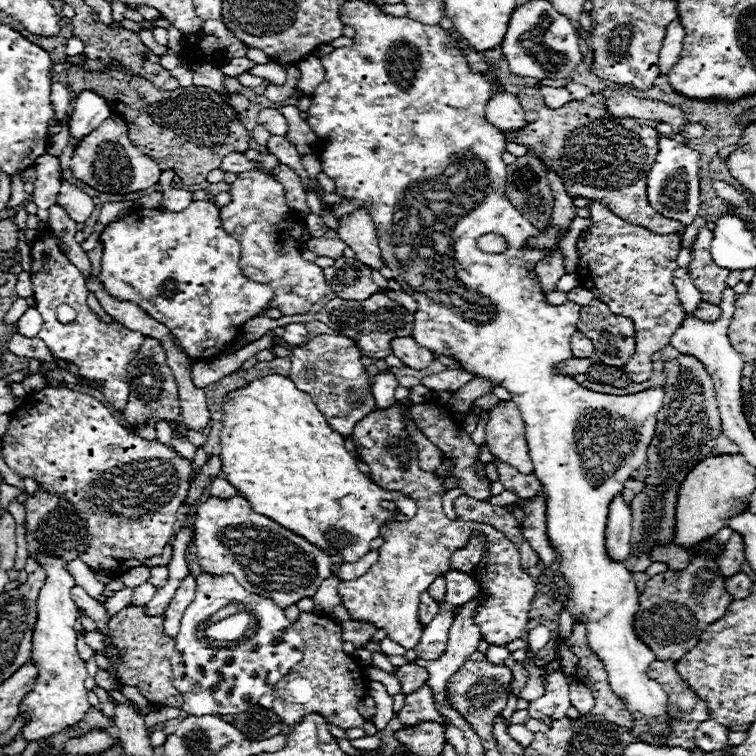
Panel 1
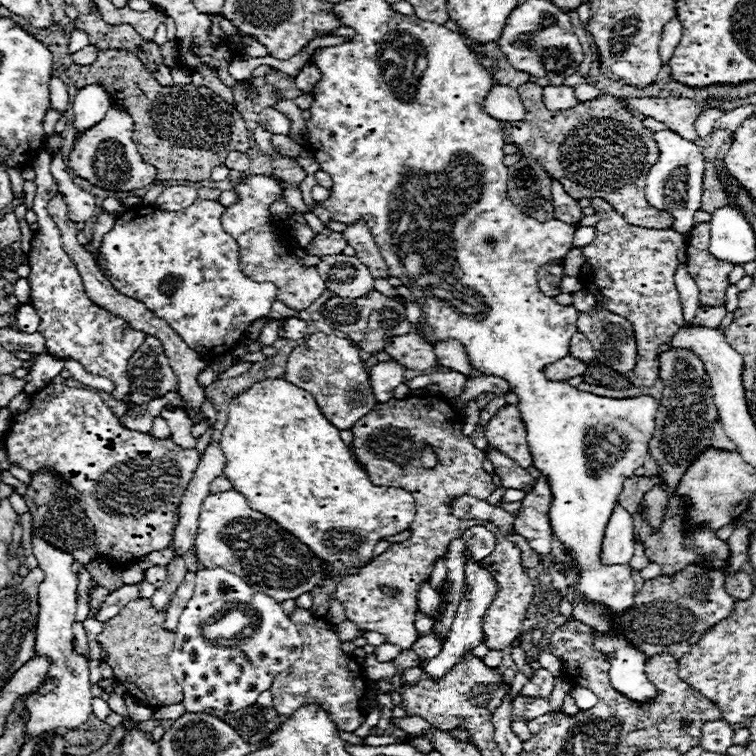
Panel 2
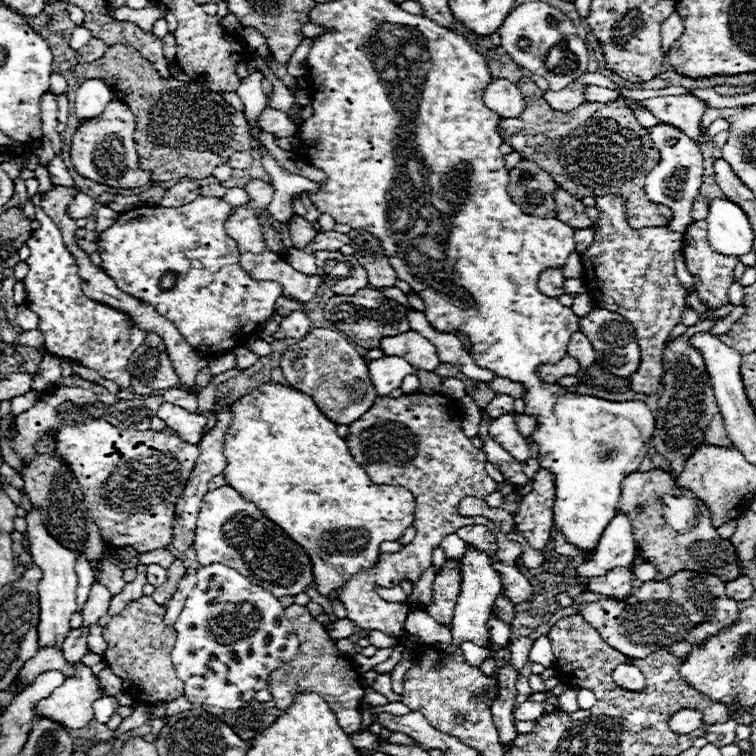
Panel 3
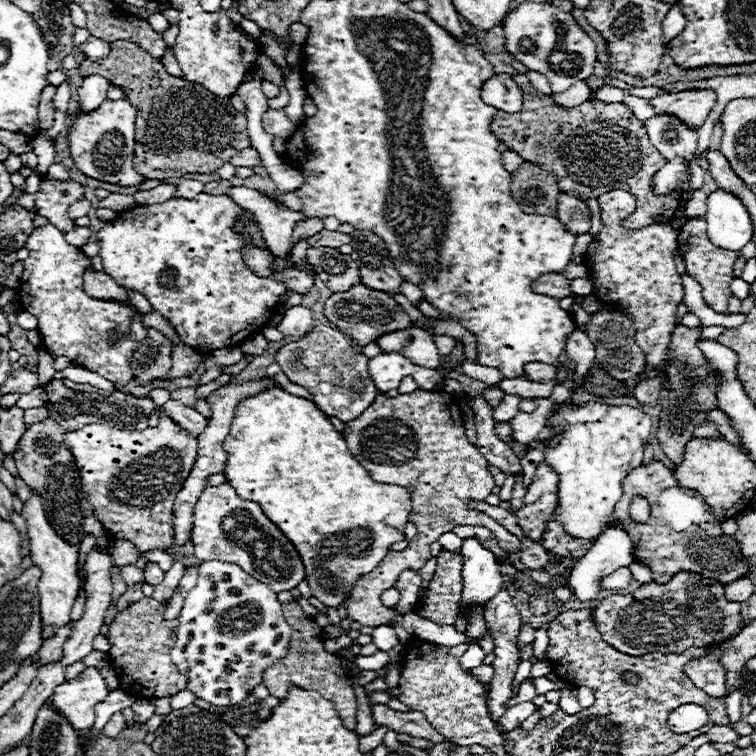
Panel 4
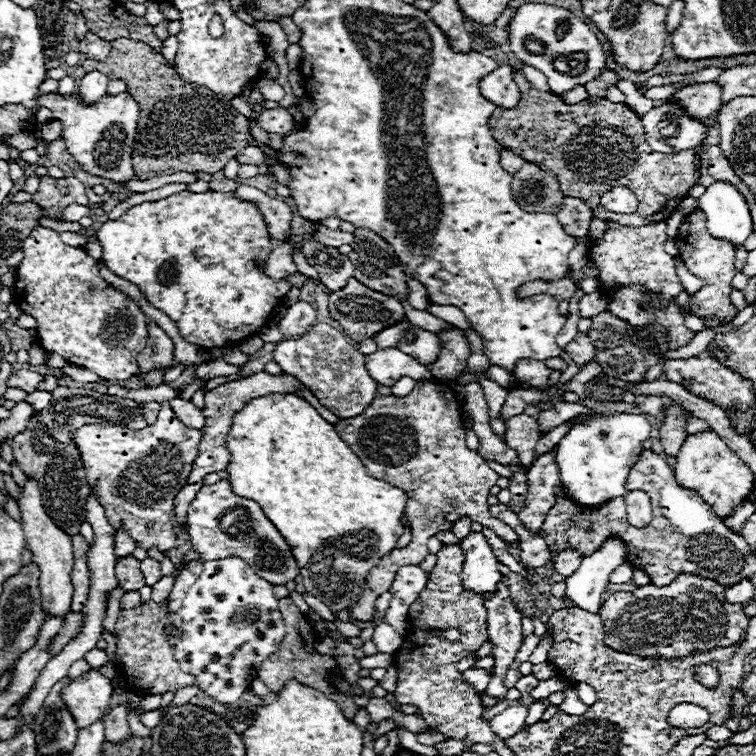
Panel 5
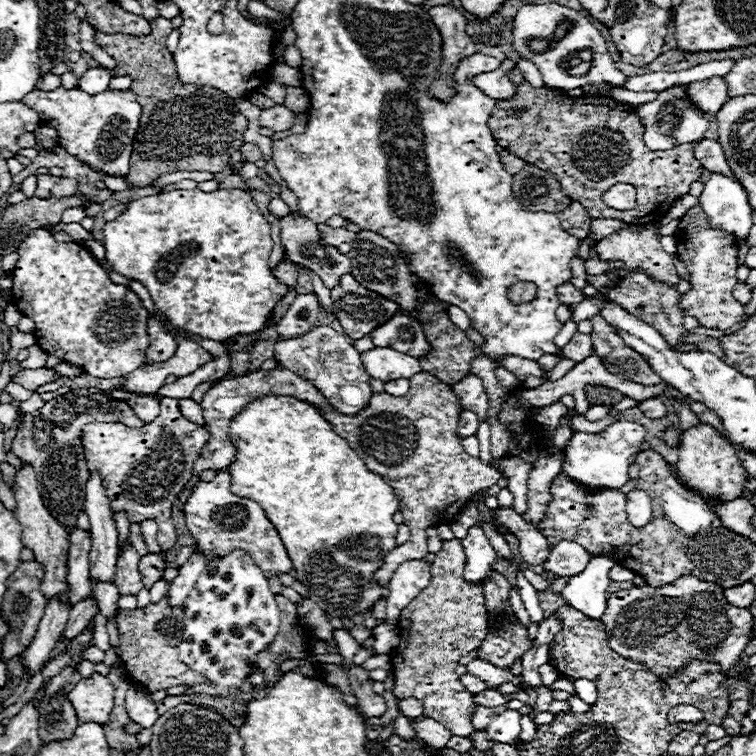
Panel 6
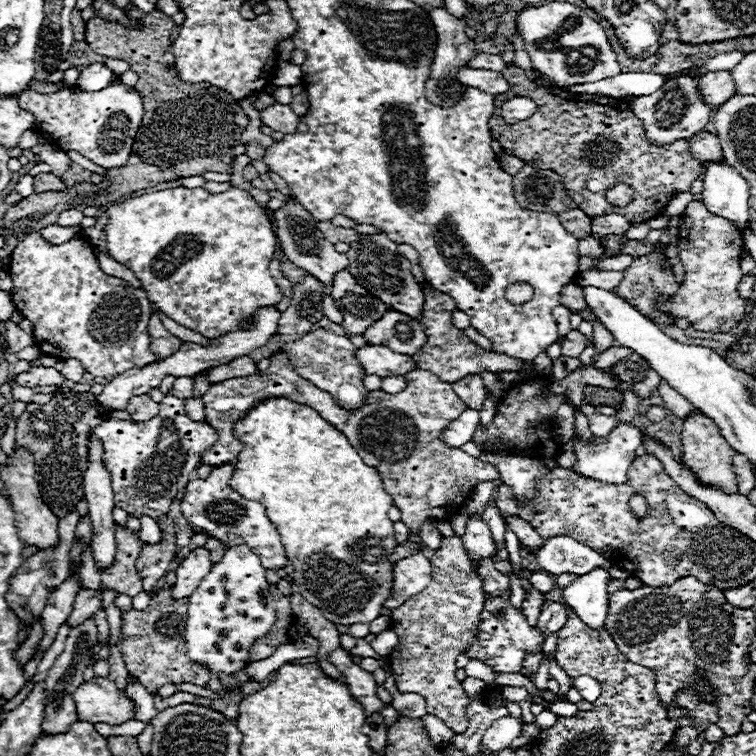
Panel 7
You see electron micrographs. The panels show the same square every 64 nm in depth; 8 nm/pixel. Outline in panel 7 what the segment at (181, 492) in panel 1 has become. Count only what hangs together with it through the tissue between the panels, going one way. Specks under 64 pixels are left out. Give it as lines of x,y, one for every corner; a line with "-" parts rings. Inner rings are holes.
166,394
164,400
160,402
160,414
156,418
146,420
146,422
138,422
138,424
124,422
124,420
110,420
110,422
92,426
90,436
96,436
102,442
102,450
104,450
102,462
104,462
104,468
110,472
112,490
116,496
114,506
126,510
134,518
168,516
172,500
192,480
192,472
198,468
198,460
200,460
202,452
218,440
216,430
210,424
190,420
184,412
182,398
176,398
170,394

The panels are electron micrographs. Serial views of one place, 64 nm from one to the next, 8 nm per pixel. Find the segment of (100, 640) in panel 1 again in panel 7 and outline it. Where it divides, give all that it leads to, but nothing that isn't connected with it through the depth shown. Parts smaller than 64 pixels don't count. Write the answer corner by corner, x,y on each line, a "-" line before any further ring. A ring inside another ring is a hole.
160,588
158,594
150,598
148,608
122,612
122,660
128,668
128,674
134,676
152,694
156,694
158,688
170,682
190,682
196,686
204,686
212,676
208,670
192,664
184,656
184,620
188,616
186,602
188,600
172,600
170,588

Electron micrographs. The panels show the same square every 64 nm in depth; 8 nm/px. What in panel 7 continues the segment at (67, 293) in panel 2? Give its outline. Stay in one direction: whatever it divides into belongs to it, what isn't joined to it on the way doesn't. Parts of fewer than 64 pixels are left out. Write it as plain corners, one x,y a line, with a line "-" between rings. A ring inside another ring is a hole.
32,232
14,248
8,274
14,282
14,288
10,290
12,302
16,304
16,310
34,324
34,338
44,354
60,360
76,358
86,372
100,378
112,378
126,370
158,362
150,352
148,320
152,310
146,292
132,288
120,278
104,274
86,238
72,238
72,242
56,246
46,242
38,232

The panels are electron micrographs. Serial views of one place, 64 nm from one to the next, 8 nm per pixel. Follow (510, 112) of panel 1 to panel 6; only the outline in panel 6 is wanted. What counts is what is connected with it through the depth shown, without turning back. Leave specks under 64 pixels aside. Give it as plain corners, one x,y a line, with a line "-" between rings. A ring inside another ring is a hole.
504,60
500,64
500,68
492,70
492,72
484,72
480,76
476,76
472,82
490,98
494,100
510,100
516,94
516,86
512,84
512,80
508,78
508,72
514,68
514,64
510,60

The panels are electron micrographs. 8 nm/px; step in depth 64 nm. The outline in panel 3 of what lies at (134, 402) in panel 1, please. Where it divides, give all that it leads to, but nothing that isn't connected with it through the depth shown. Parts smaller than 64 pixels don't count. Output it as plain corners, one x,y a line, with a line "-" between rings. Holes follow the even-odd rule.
148,332
144,344
130,356
128,372
132,376
132,390
140,396
150,396
156,390
166,390
178,384
164,342
154,332

